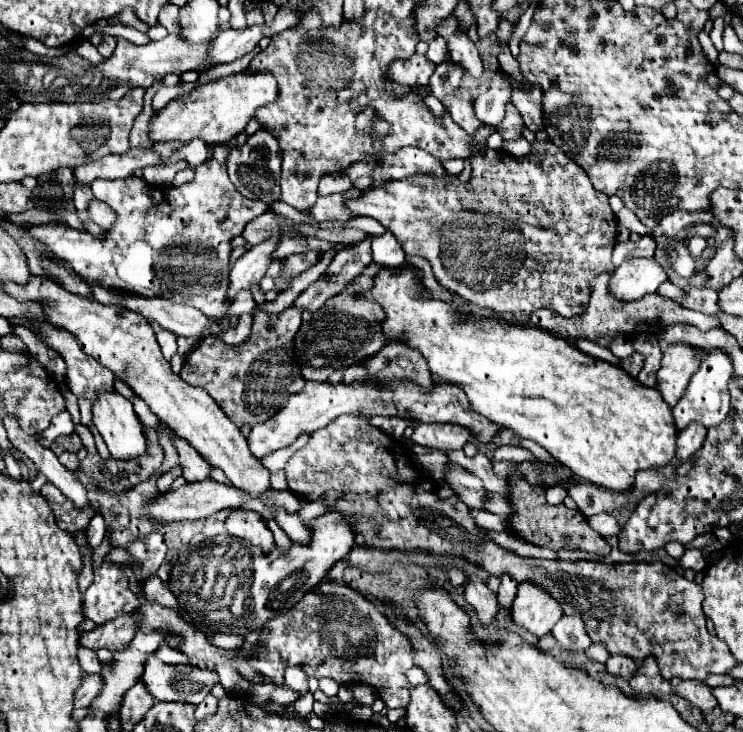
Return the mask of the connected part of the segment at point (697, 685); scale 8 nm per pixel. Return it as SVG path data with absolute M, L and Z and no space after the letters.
M673 678L671 680L671 688L677 696L685 698L687 702L691 702L693 706L697 706L699 710L713 710L717 706L715 696L713 696L713 688L707 686L705 682L695 682L695 680L681 680L681 678Z

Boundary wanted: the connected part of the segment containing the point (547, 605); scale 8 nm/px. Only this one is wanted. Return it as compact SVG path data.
M523 584L511 606L511 618L533 636L541 638L549 634L555 622L563 616L561 606L539 586Z

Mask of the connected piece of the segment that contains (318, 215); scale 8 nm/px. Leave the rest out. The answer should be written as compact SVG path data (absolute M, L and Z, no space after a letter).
M333 194L331 196L319 196L317 204L309 212L311 212L315 222L327 222L327 220L329 222L345 222L351 216L355 216L343 206L343 198L335 198Z

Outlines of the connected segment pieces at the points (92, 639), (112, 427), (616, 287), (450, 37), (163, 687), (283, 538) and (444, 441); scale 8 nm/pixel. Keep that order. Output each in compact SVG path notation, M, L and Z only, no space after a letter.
M125 614L125 616L119 616L111 622L97 626L91 632L83 632L79 638L79 644L83 648L95 650L95 652L101 648L105 648L109 652L121 652L129 646L135 632L137 630L135 630L135 622L133 622L131 614Z
M103 394L93 406L93 424L103 436L111 458L133 460L147 454L147 438L133 404L121 394Z
M653 258L627 260L613 272L609 280L609 294L619 302L633 302L645 294L657 292L665 280L665 270Z
M455 16L447 18L447 26L443 26L443 38L451 46L451 58L457 66L463 68L465 74L471 78L479 78L483 74L483 62L477 56L475 44L467 38L467 34L453 34L455 32Z
M149 654L139 682L143 682L147 692L157 700L199 704L219 680L213 670L191 668L189 664L171 666L163 664L155 654Z
M265 520L265 524L267 524L267 528L273 532L277 550L281 550L281 552L289 552L289 548L293 546L293 542L291 542L291 540L287 538L287 534L277 526L277 522L275 522L275 520Z
M419 424L411 436L411 444L449 452L463 448L465 442L469 442L471 438L471 430L459 424Z

